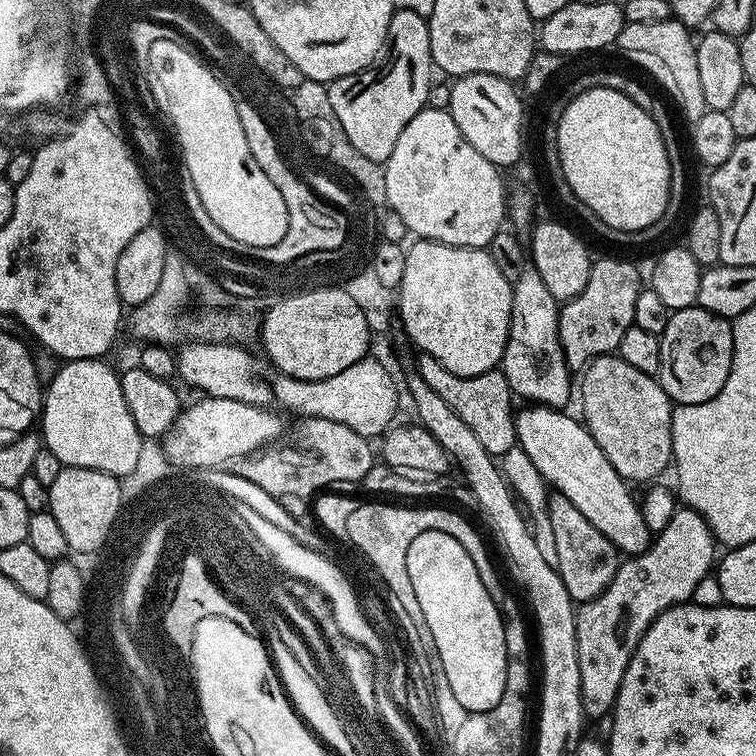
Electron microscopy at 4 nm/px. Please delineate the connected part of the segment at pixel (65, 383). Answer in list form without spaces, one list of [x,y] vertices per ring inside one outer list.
[[[100,358],[61,363],[56,377],[49,384],[47,381],[46,391],[42,396],[42,415],[38,428],[41,428],[39,431],[42,433],[43,447],[52,451],[60,459],[61,465],[102,470],[106,474],[121,478],[135,469],[142,437],[138,426],[134,426],[134,418],[130,418],[130,406],[126,406],[126,398],[122,398],[120,372],[104,363],[108,362]]]

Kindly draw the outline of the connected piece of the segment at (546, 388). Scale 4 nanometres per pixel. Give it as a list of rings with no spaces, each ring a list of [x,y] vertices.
[[[531,266],[524,269],[524,273],[519,276],[512,285],[512,317],[510,318],[510,330],[508,331],[508,341],[504,351],[502,361],[502,371],[506,382],[512,387],[513,393],[520,396],[524,402],[531,402],[536,406],[545,408],[567,409],[568,399],[574,396],[574,380],[571,380],[570,369],[564,351],[560,345],[560,335],[558,334],[558,322],[560,321],[560,304],[546,290],[538,270]]]

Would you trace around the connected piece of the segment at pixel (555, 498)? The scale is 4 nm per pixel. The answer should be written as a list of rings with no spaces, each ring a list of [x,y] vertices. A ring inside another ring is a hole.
[[[553,491],[548,497],[548,510],[550,523],[555,533],[555,549],[558,550],[558,568],[562,582],[574,602],[583,602],[598,598],[606,586],[614,578],[618,570],[622,556],[617,552],[610,538],[598,530],[598,526],[593,526],[591,522],[566,498],[558,491]]]

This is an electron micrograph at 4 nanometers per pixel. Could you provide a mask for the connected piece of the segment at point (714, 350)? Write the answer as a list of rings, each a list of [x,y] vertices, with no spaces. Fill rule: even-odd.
[[[693,306],[677,308],[669,315],[666,330],[659,336],[662,346],[662,366],[660,367],[659,382],[666,390],[666,394],[676,404],[697,404],[706,402],[726,386],[726,378],[732,369],[732,351],[734,338],[732,324],[710,310]]]

